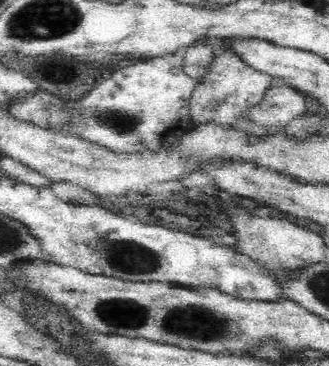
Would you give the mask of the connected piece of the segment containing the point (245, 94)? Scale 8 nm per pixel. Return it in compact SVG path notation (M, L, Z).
M218 39L218 45L213 51L212 65L207 74L197 82L195 92L192 94L190 116L193 126L202 122L223 122L224 126L235 127L235 122L239 118L263 101L266 89L270 87L272 77L256 73L240 60L240 57L228 52L228 48L224 48L224 40Z

